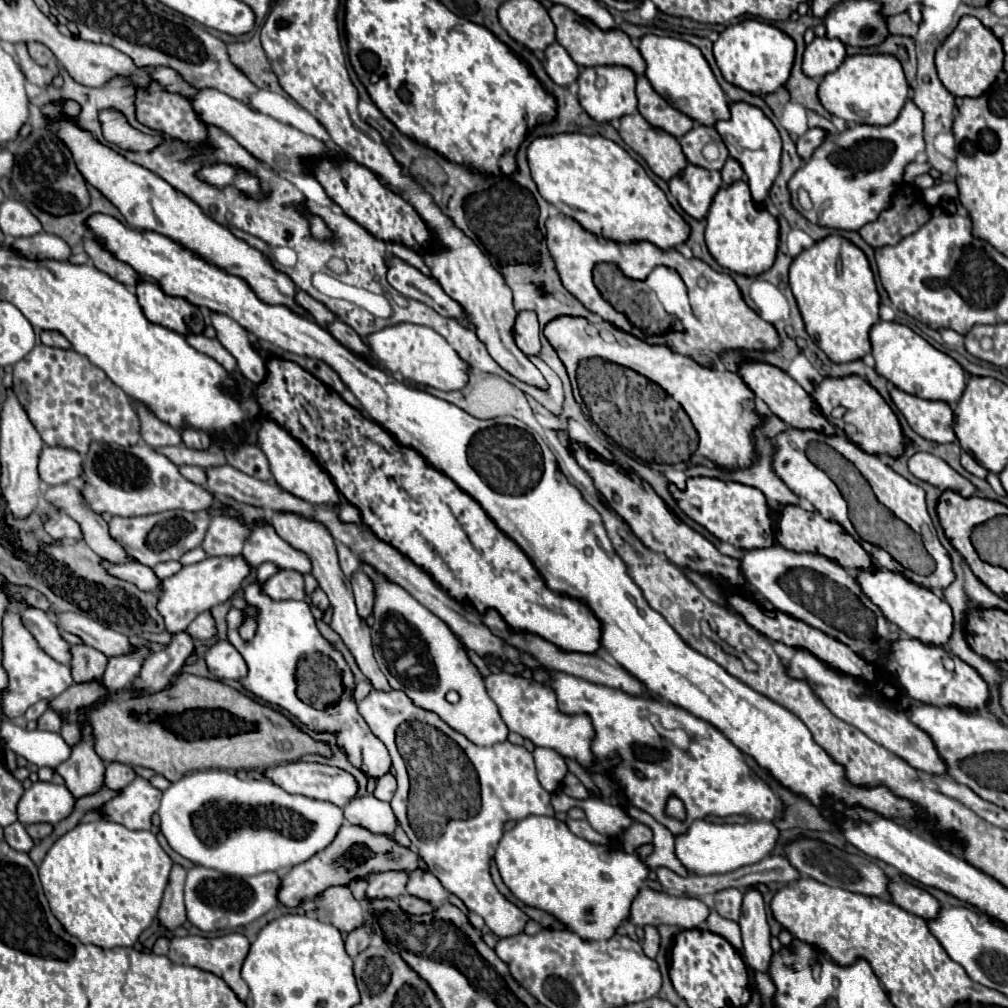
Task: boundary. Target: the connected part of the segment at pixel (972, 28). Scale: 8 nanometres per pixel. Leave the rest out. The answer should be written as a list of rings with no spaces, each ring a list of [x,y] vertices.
[[[962,16],[956,30],[944,40],[944,44],[936,52],[936,70],[942,84],[948,88],[948,92],[960,98],[982,96],[1002,70],[1002,62],[1004,50],[1000,40],[974,16]]]

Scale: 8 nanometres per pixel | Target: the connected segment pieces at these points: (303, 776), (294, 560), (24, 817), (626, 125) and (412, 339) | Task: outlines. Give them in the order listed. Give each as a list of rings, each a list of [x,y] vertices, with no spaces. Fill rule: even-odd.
[[[308,762],[278,764],[278,766],[268,768],[266,776],[290,794],[302,794],[302,796],[308,796],[308,798],[326,800],[326,802],[332,802],[340,808],[346,806],[350,800],[354,800],[356,792],[358,792],[358,782],[352,774],[348,774],[340,768],[334,768],[334,766],[326,766],[326,764],[308,764]]]
[[[272,526],[256,528],[248,534],[244,540],[242,558],[254,568],[264,562],[274,562],[284,570],[296,570],[300,574],[310,572],[310,560],[306,560],[306,556],[302,556],[296,548],[290,548],[290,544],[286,544]]]
[[[36,782],[18,802],[18,820],[22,824],[48,822],[58,824],[74,812],[76,798],[66,786],[52,782]]]
[[[640,114],[620,118],[622,140],[644,158],[650,170],[662,180],[670,180],[686,168],[686,156],[674,136],[650,126]]]
[[[400,322],[400,324],[386,326],[370,334],[368,346],[370,346],[373,358],[376,358],[378,362],[384,362],[386,368],[390,368],[392,372],[400,372],[404,380],[412,380],[412,382],[432,386],[438,390],[462,388],[462,384],[466,384],[468,364],[432,328],[410,324],[410,322]]]

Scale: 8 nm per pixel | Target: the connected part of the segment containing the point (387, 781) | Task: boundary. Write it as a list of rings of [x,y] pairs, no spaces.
[[[390,772],[384,774],[384,776],[380,776],[378,778],[378,784],[376,784],[376,790],[374,790],[374,796],[378,800],[390,802],[392,796],[394,796],[394,792],[396,792],[396,778]]]

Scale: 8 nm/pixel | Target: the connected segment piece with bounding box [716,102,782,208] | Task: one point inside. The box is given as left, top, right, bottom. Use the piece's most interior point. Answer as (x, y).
(751, 138)

